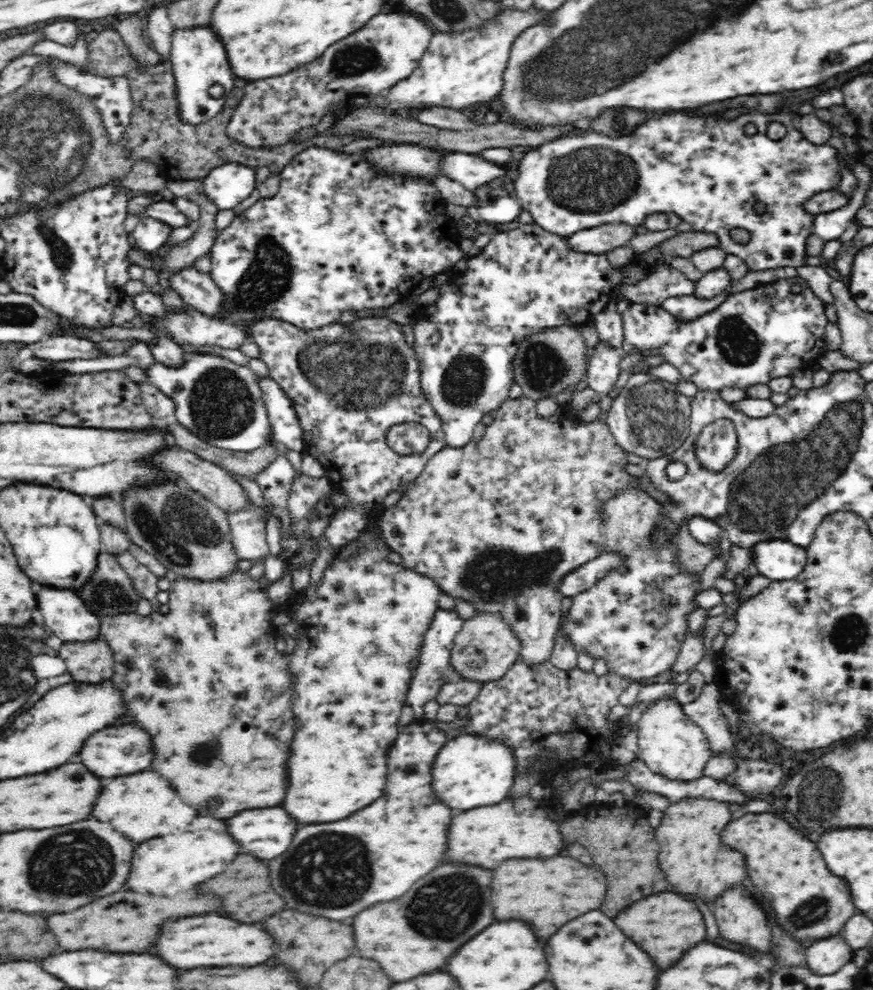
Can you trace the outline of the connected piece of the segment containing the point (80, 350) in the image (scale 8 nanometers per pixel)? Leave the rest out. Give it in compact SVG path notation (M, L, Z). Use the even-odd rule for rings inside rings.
M54 336L54 338L29 344L27 347L34 352L34 356L56 360L56 362L76 360L76 358L86 360L111 356L101 350L96 343L74 338L74 336Z

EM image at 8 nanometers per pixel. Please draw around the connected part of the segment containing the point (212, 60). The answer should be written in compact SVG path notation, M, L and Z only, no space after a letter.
M194 26L194 28L178 28L171 36L170 58L175 76L175 90L178 96L179 117L190 125L198 125L216 116L225 104L225 100L214 100L208 94L208 88L219 83L224 86L227 95L238 83L238 80L226 62L226 54L222 54L222 46L210 38L209 26Z

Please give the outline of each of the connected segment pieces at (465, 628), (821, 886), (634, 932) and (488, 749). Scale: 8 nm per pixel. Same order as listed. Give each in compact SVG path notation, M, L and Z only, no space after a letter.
M476 612L472 618L463 622L462 628L456 634L450 662L461 678L485 683L502 678L516 661L521 660L521 650L518 636L515 636L502 616Z
M746 814L722 830L722 842L746 856L750 880L770 900L780 926L795 940L808 944L839 934L846 921L855 915L846 882L838 882L826 870L816 844L794 830L784 818L776 814Z
M660 892L654 896L648 896L636 904L632 904L628 910L620 912L614 922L618 928L634 940L644 952L652 956L656 966L670 966L686 946L694 946L694 942L702 942L706 928L704 928L704 918L698 906L690 902L688 898L682 898L682 894L672 894L672 892Z
M460 734L437 752L432 767L433 788L440 800L456 810L472 810L502 802L514 785L516 776L513 750L497 738Z

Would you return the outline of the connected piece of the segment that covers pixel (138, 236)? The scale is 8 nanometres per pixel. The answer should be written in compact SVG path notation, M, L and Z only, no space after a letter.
M142 216L130 237L136 248L148 255L154 254L168 238L172 227L168 223L162 223L158 219Z

